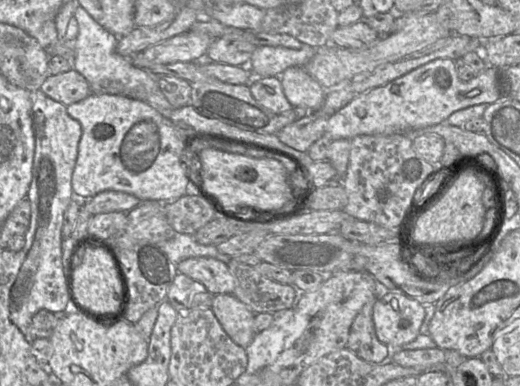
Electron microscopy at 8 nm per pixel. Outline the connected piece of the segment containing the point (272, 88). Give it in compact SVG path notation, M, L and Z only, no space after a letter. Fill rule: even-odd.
M253 75L253 81L247 85L254 99L270 111L281 114L293 108L283 92L280 76Z

